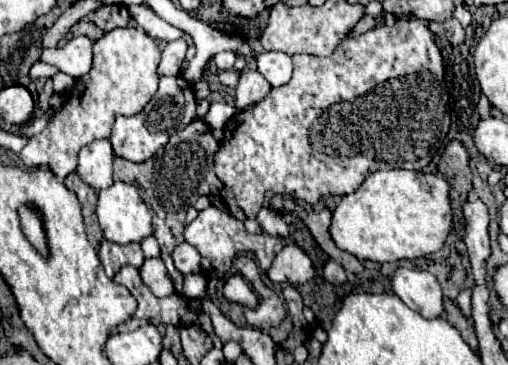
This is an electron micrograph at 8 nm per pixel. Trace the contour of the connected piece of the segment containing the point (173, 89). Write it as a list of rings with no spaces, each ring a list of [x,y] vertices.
[[[174,75],[174,77],[162,77],[160,79],[160,87],[158,93],[150,99],[150,103],[138,113],[138,115],[118,115],[112,127],[112,135],[110,135],[110,143],[114,147],[114,153],[122,159],[140,163],[150,159],[160,147],[164,147],[168,143],[168,137],[174,129],[186,127],[188,123],[192,123],[196,119],[196,109],[188,107],[186,101],[186,93],[184,93],[184,85],[190,85],[182,75]]]

